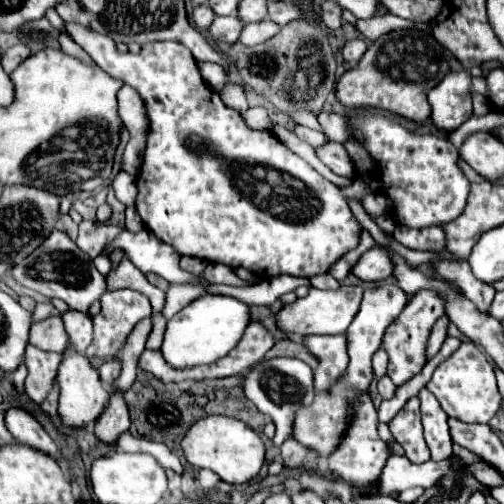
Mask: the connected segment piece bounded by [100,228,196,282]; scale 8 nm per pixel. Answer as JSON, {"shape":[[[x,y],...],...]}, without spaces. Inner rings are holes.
{"shape":[[[146,228],[140,232],[124,230],[112,242],[108,242],[100,254],[108,256],[116,250],[122,250],[126,256],[130,256],[130,260],[144,274],[156,272],[168,282],[194,282],[196,280],[196,276],[182,272],[182,268],[176,262],[174,250],[168,244],[162,244],[162,240],[158,240]]]}

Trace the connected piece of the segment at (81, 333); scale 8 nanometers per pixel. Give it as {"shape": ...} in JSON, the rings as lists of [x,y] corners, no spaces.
{"shape":[[[68,310],[62,314],[66,332],[70,336],[70,346],[74,352],[84,352],[92,340],[92,320],[76,310]]]}

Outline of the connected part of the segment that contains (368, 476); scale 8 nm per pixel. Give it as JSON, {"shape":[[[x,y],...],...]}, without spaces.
{"shape":[[[360,396],[354,404],[356,418],[354,424],[348,428],[346,438],[340,442],[338,450],[328,458],[328,470],[336,476],[340,476],[344,482],[348,482],[356,492],[360,494],[378,494],[378,478],[382,474],[382,466],[388,460],[388,446],[378,436],[378,412],[372,404],[372,400],[366,396]]]}

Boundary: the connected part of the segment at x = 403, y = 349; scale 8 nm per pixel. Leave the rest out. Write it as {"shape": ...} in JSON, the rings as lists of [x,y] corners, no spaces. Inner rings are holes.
{"shape":[[[422,290],[406,304],[406,308],[400,312],[400,316],[386,328],[386,334],[382,338],[382,348],[388,352],[388,376],[396,386],[408,382],[426,364],[426,340],[430,336],[434,322],[444,312],[446,312],[444,300],[430,290]]]}

